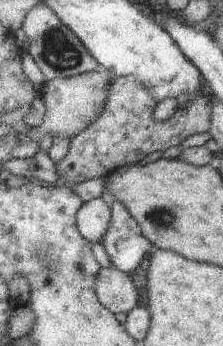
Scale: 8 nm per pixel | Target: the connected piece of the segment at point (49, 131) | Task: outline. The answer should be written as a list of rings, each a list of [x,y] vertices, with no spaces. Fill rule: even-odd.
[[[94,70],[84,74],[68,78],[58,78],[45,81],[43,93],[39,93],[46,102],[47,110],[41,124],[34,127],[30,134],[18,133],[18,142],[30,140],[30,142],[40,142],[46,136],[62,136],[62,138],[72,139],[87,128],[104,112],[106,100],[108,100],[108,90],[110,84],[114,82],[112,73],[104,70]]]

